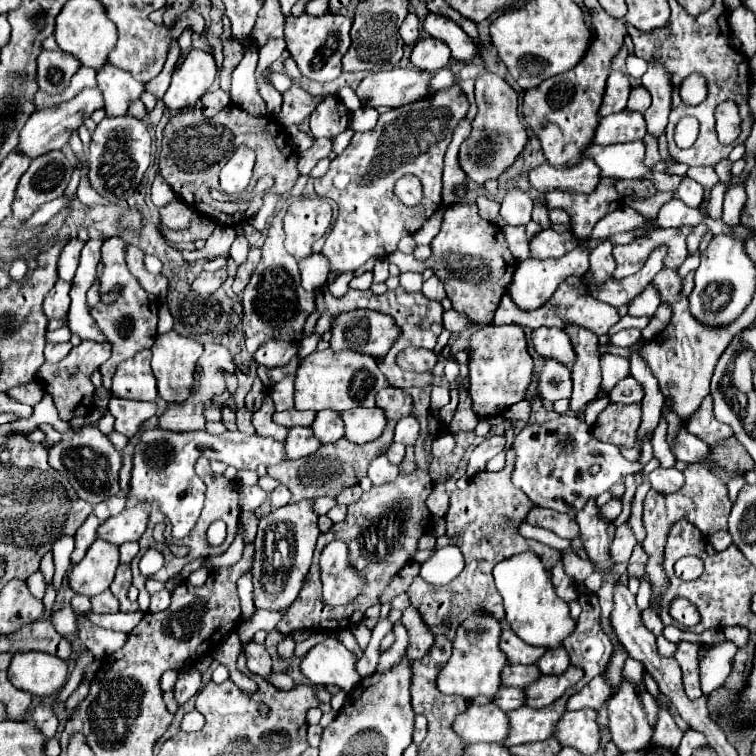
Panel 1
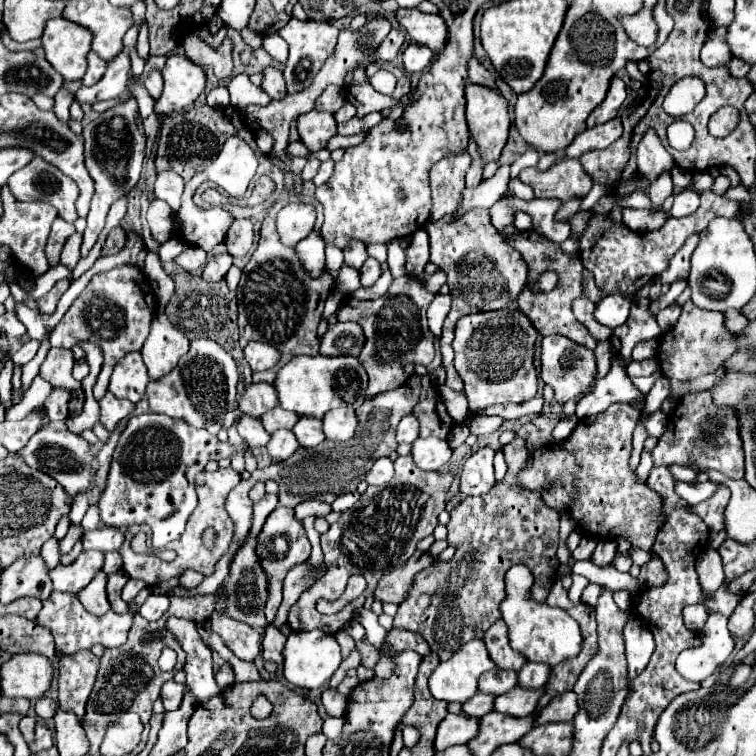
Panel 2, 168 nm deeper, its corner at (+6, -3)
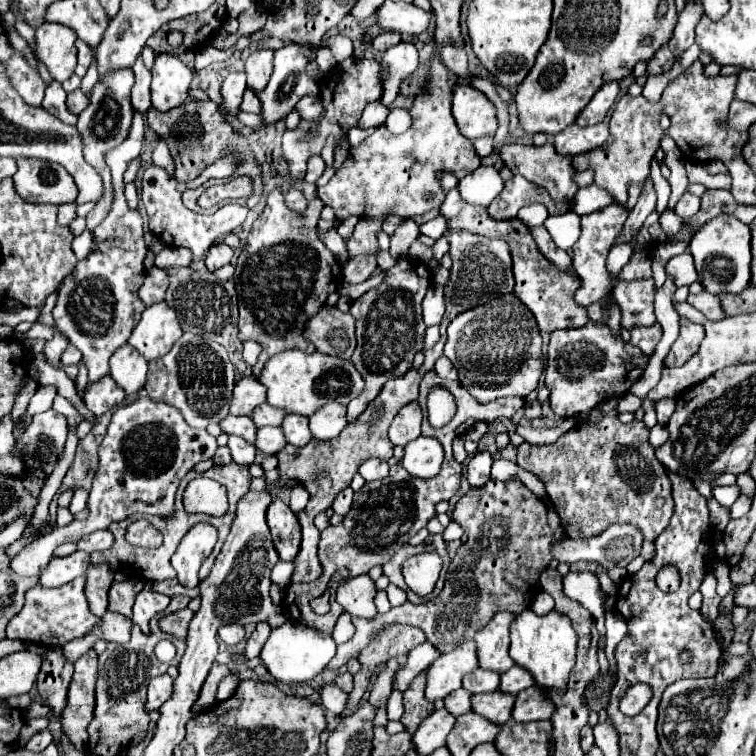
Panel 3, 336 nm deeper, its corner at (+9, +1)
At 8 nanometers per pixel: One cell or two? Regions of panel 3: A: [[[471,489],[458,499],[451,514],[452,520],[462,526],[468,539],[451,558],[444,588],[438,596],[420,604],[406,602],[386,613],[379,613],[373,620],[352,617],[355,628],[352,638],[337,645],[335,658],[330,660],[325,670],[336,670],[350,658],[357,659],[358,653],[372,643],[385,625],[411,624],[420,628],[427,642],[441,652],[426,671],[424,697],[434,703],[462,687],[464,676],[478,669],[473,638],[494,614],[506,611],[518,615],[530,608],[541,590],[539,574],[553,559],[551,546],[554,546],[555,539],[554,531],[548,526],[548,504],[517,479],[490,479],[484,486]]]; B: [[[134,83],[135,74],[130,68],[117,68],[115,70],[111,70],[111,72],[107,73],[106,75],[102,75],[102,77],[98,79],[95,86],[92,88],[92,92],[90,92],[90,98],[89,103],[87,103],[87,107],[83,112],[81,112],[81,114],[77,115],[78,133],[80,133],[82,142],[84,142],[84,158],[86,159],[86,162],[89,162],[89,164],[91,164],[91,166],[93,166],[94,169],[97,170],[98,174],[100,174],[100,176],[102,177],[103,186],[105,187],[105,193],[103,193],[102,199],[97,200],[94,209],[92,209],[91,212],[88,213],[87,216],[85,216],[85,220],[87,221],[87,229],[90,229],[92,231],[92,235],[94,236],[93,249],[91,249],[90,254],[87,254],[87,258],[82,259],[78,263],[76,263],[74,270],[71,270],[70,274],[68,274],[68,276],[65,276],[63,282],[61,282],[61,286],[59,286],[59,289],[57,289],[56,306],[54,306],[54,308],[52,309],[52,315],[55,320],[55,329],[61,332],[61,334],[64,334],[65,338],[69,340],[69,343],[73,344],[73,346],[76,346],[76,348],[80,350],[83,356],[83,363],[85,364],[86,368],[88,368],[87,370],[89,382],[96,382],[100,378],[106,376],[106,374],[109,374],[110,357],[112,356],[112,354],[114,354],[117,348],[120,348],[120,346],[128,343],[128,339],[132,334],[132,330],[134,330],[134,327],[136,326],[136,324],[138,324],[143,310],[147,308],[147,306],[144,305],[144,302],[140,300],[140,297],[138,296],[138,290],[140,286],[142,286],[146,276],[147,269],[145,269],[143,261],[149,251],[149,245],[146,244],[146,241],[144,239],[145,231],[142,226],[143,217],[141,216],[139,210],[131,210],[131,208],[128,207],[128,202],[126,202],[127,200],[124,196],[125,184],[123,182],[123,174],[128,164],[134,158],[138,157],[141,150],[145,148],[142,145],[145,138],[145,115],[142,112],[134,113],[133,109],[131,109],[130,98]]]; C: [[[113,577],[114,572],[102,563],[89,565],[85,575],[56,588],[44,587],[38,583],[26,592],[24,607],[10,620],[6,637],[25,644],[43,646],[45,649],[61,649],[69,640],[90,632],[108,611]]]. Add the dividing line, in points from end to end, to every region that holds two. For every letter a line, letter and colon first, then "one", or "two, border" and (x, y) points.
A: two, border (472, 639), (456, 647), (441, 653)
B: two, border (135, 113), (124, 139), (104, 155), (110, 170), (113, 200), (107, 216), (93, 230)
C: two, border (85, 574), (84, 594), (87, 599), (88, 608), (99, 617)

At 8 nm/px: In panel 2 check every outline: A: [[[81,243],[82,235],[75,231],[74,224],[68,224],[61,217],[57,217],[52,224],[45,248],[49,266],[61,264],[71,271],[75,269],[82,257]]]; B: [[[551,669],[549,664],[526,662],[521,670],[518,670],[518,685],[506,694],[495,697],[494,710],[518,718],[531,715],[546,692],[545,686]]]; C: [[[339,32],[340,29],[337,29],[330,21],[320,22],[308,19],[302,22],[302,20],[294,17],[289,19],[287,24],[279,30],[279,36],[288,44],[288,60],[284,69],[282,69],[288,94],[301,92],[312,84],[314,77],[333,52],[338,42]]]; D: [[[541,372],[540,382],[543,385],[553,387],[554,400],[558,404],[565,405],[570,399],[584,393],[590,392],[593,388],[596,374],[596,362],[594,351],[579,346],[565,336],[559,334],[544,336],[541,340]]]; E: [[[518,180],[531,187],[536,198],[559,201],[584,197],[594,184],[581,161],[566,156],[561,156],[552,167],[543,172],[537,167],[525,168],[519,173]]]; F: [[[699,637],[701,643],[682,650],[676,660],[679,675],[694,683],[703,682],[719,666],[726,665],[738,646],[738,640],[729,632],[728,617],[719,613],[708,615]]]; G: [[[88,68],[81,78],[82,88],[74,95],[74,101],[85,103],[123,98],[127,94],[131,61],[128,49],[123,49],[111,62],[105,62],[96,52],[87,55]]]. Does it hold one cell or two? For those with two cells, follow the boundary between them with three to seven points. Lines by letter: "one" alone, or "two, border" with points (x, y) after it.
A: two, border (76, 231), (62, 245), (59, 255), (60, 263)
B: two, border (517, 685), (531, 687), (544, 687)
C: one
D: one
E: one
F: one
G: two, border (108, 63), (106, 70), (96, 82), (82, 87)

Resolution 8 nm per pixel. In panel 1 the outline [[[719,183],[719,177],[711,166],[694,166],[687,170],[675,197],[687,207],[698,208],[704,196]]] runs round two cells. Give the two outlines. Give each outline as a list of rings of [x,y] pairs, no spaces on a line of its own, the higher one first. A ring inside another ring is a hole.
[[[694,166],[687,170],[686,176],[694,179],[697,183],[701,184],[707,192],[712,190],[719,183],[719,177],[715,173],[714,167],[711,166]]]
[[[684,176],[678,187],[675,197],[680,199],[687,207],[698,208],[701,206],[704,196],[708,195],[705,188],[689,176]]]

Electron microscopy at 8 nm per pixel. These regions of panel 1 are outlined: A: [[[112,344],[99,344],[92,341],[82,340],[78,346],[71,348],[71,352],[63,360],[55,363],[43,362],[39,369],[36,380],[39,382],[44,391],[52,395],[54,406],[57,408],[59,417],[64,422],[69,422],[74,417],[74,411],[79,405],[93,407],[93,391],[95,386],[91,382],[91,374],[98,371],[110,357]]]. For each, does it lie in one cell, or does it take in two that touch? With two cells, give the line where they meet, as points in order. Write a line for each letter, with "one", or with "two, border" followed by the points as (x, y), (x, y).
A: one

